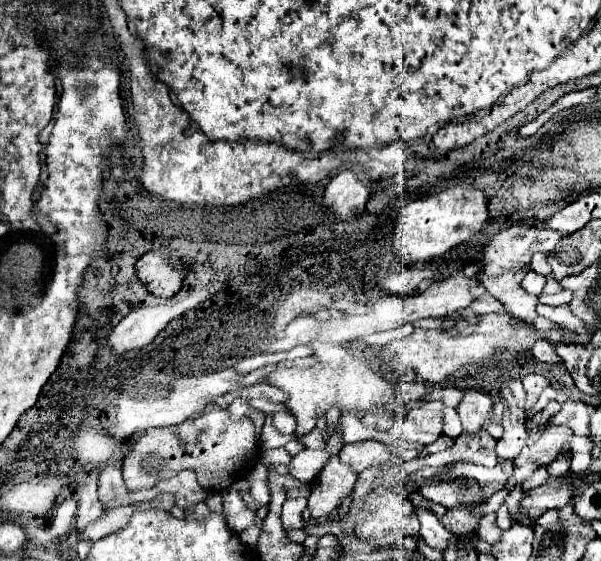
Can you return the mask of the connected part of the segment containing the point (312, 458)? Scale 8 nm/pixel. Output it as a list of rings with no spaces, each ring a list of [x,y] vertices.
[[[305,449],[291,459],[291,467],[289,467],[291,475],[303,483],[311,483],[315,475],[319,475],[319,471],[325,467],[329,457],[331,455],[325,449],[319,449],[319,451]]]

